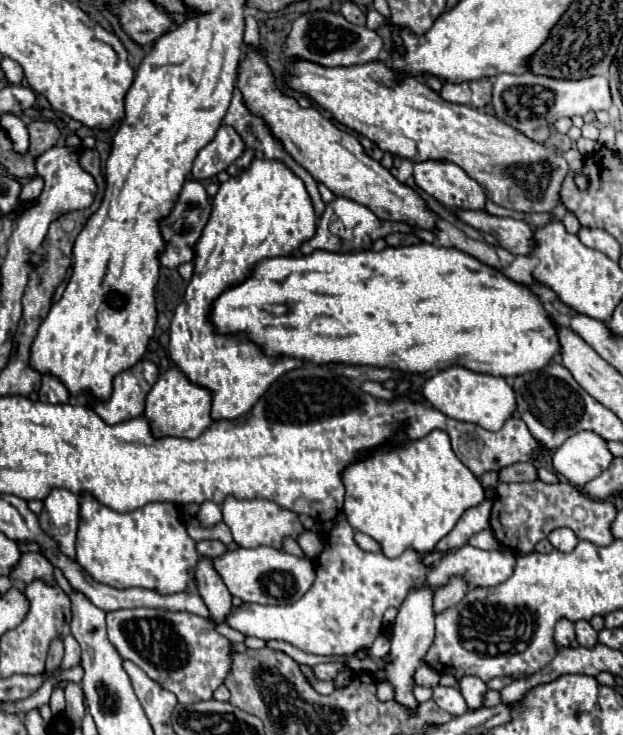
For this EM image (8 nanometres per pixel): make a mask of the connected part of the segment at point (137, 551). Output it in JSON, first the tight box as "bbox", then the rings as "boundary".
{"bbox":[77,495,199,595],"boundary":[[[91,495],[81,497],[81,519],[79,519],[79,531],[77,531],[77,563],[91,573],[91,577],[99,583],[111,585],[115,589],[151,589],[159,595],[173,595],[187,591],[193,583],[193,571],[199,561],[199,555],[195,551],[195,541],[187,535],[185,525],[179,517],[179,509],[173,503],[147,503],[141,509],[119,513],[113,511],[99,501],[95,501]]]}

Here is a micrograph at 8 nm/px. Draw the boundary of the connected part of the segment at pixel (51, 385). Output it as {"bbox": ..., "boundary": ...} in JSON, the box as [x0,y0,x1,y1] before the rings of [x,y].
{"bbox":[39,375,69,403],"boundary":[[[43,375],[43,385],[39,389],[39,401],[45,401],[45,403],[67,403],[69,401],[69,391],[55,377]]]}

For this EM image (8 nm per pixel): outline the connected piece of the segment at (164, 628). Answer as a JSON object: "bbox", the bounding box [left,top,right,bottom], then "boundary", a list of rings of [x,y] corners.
{"bbox":[107,609,233,703],"boundary":[[[123,609],[107,613],[107,635],[115,649],[119,651],[121,659],[133,661],[141,667],[153,681],[157,681],[163,689],[171,691],[179,703],[199,703],[213,699],[217,687],[221,687],[231,671],[231,651],[233,645],[227,637],[215,631],[215,625],[201,615],[187,613],[187,611],[167,611],[167,609]]]}

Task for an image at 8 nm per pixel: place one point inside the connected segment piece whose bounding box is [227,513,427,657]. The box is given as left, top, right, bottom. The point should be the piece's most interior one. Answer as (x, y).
(342, 613)

